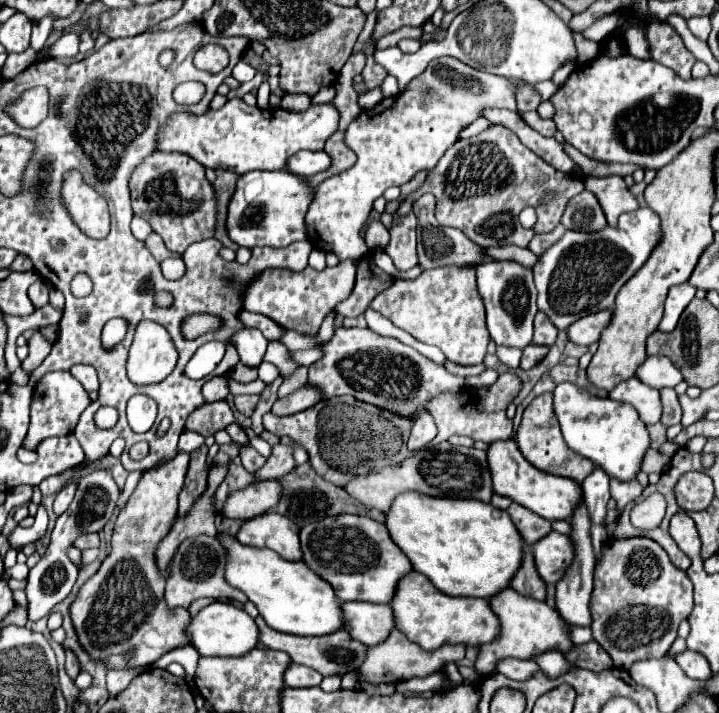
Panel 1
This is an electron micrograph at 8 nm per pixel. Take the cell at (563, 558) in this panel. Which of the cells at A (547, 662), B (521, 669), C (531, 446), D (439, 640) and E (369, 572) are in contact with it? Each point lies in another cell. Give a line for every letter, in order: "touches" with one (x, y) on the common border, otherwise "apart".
A: apart
B: apart
C: apart
D: apart
E: apart

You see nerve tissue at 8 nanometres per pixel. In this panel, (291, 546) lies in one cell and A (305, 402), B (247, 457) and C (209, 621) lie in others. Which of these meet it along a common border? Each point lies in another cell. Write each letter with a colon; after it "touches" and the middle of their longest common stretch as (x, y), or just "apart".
A: apart
B: apart
C: apart

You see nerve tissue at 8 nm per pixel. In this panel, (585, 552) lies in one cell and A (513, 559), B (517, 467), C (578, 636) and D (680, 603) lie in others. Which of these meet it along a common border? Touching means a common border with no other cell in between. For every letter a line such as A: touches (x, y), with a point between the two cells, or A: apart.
A: apart
B: touches (575, 510)
C: touches (579, 625)
D: touches (591, 596)

